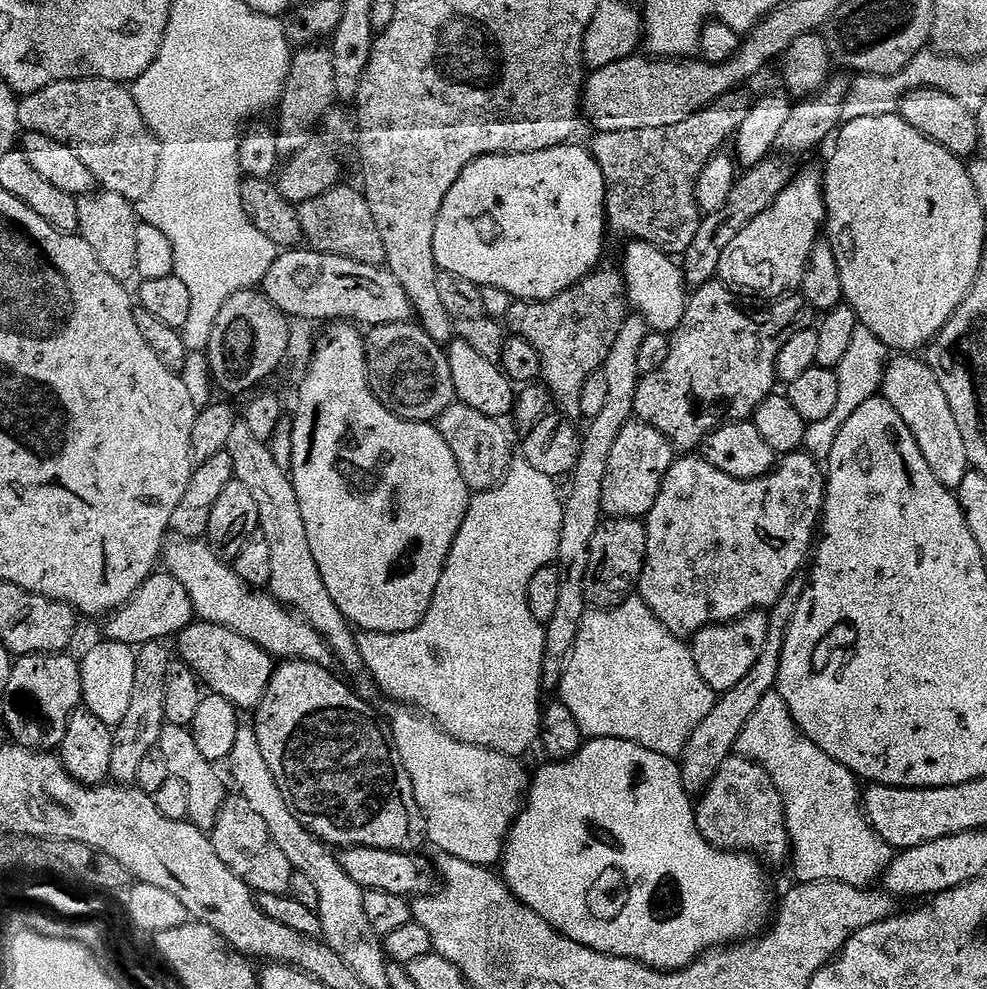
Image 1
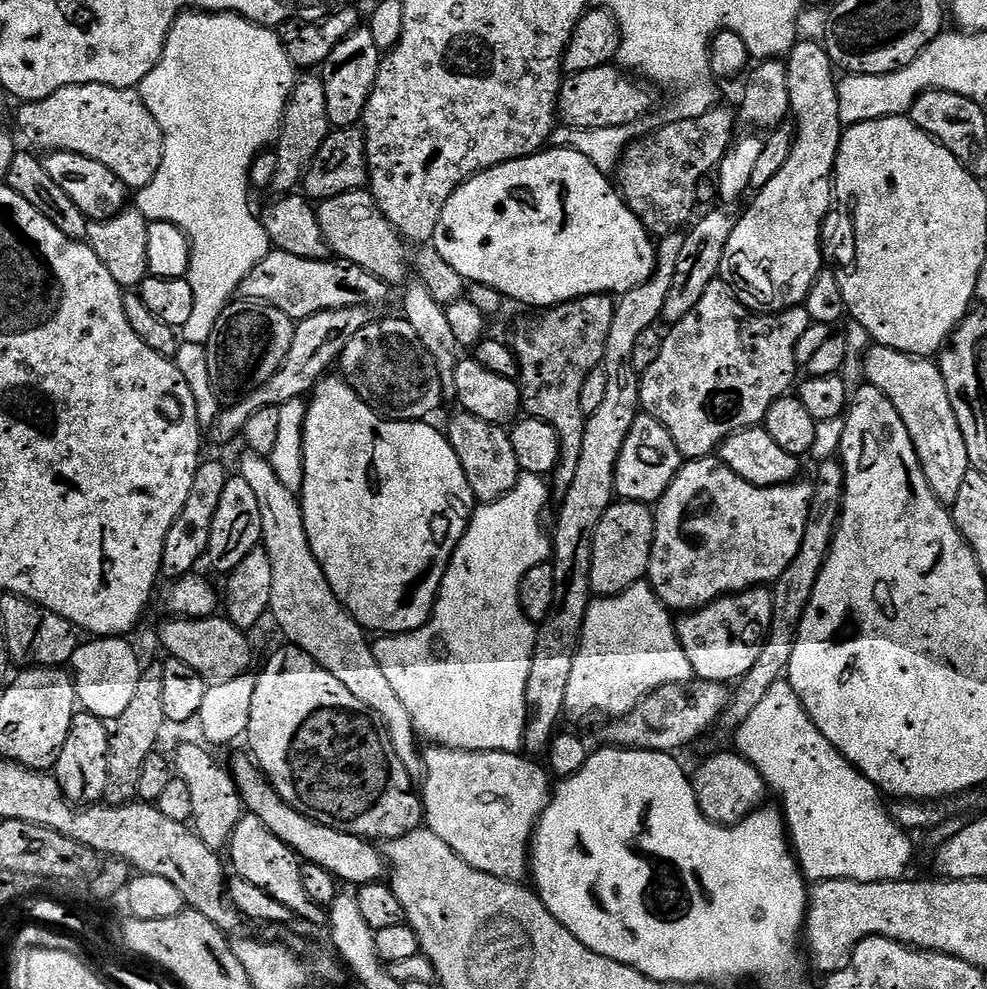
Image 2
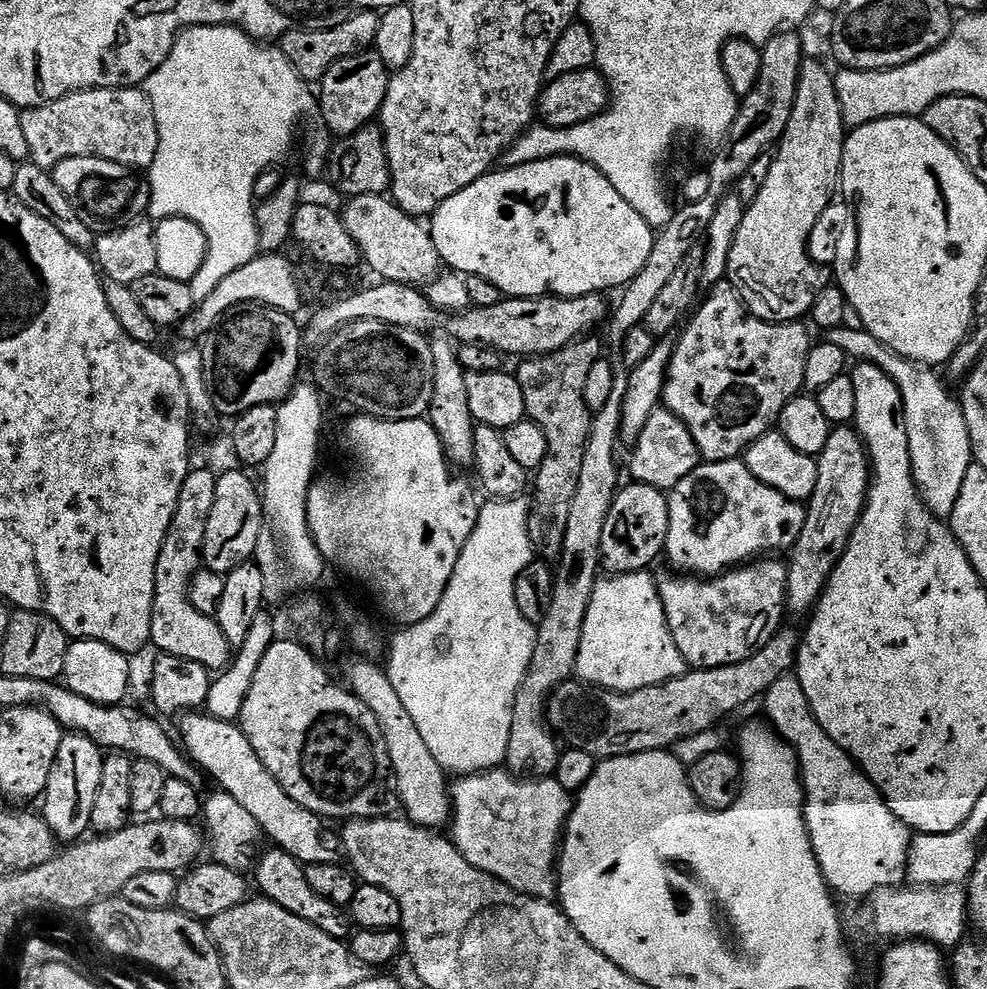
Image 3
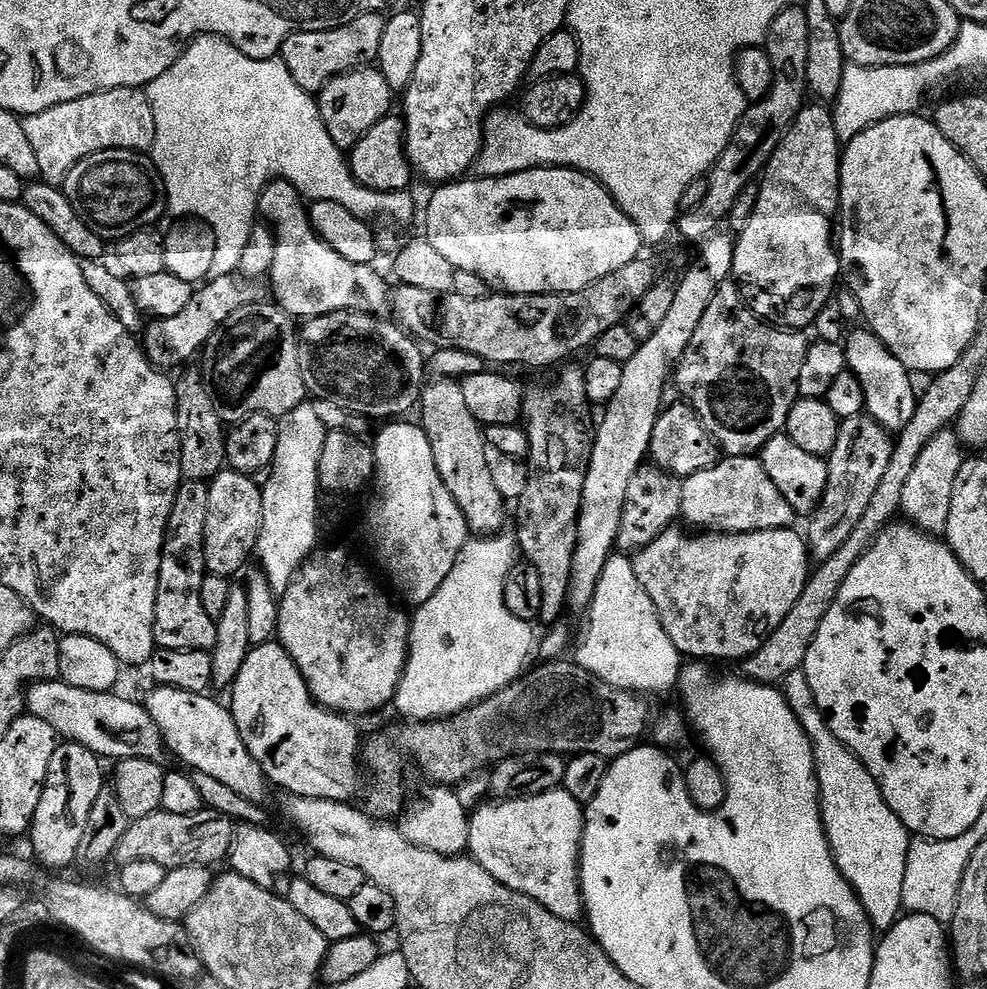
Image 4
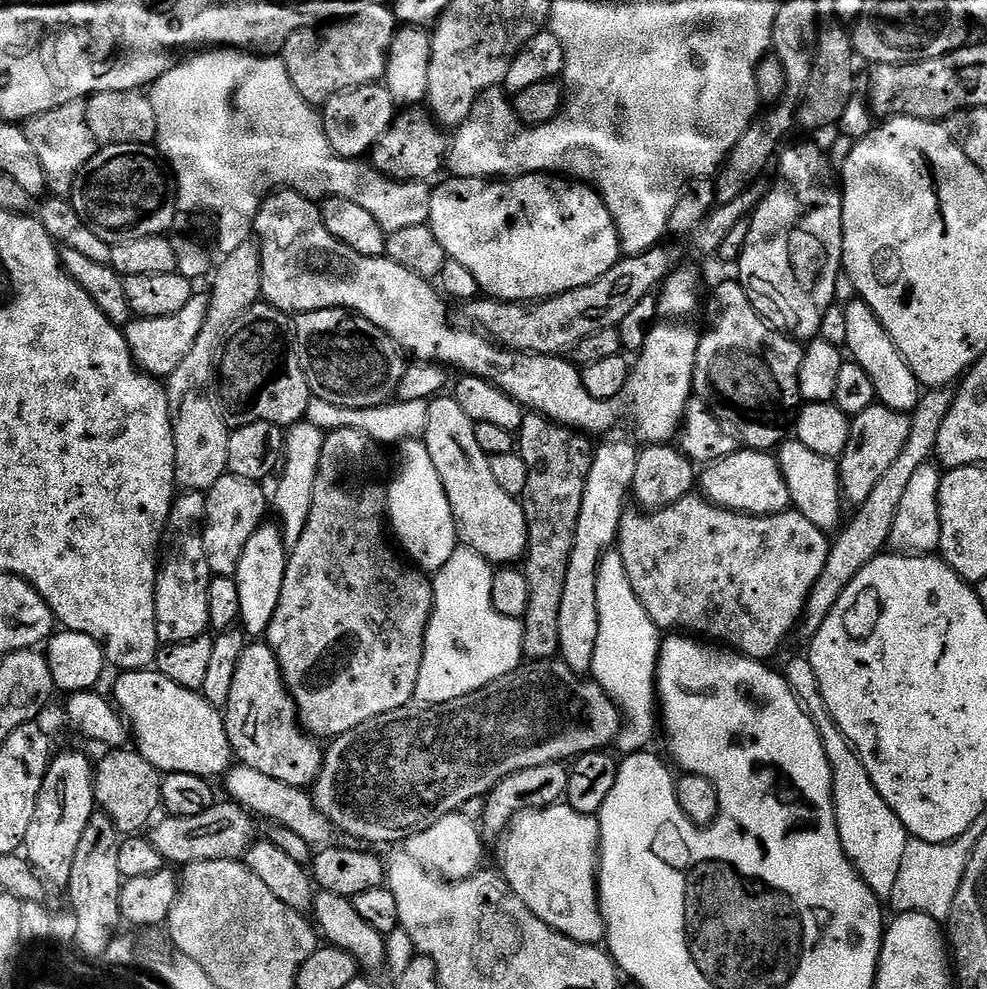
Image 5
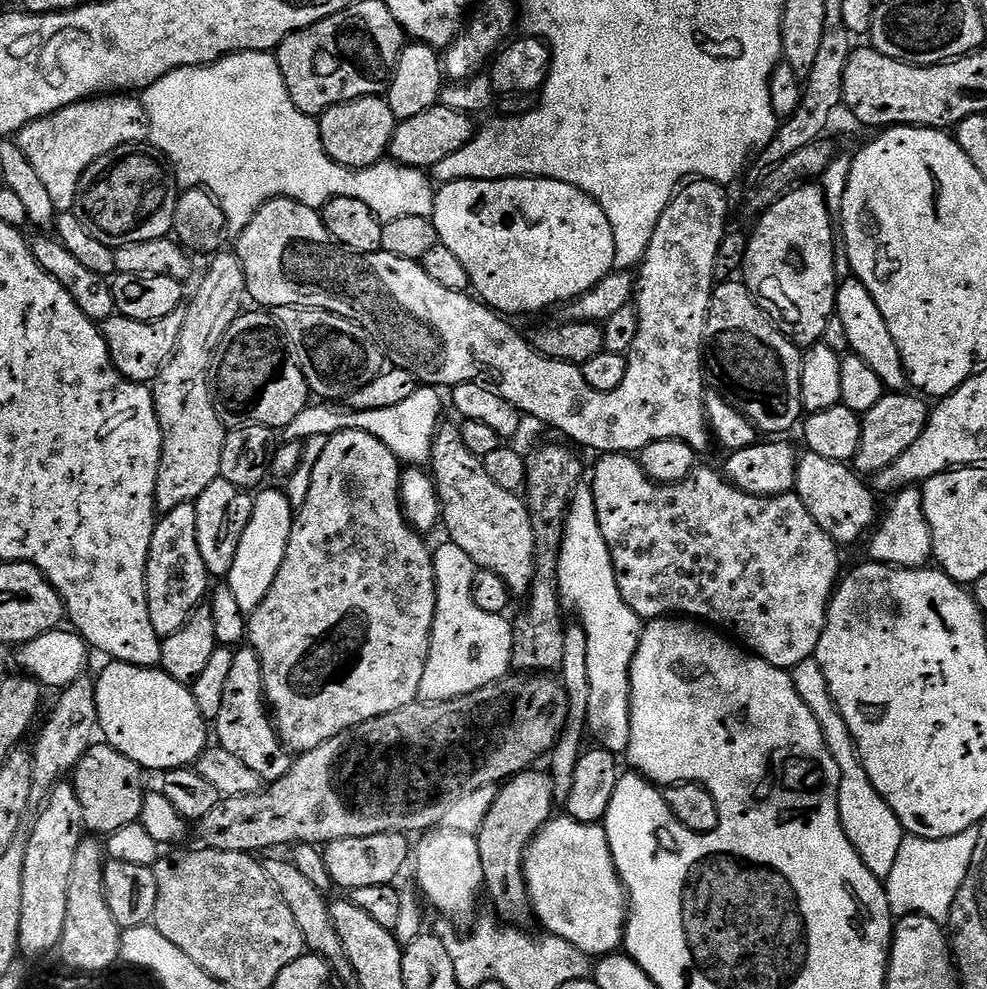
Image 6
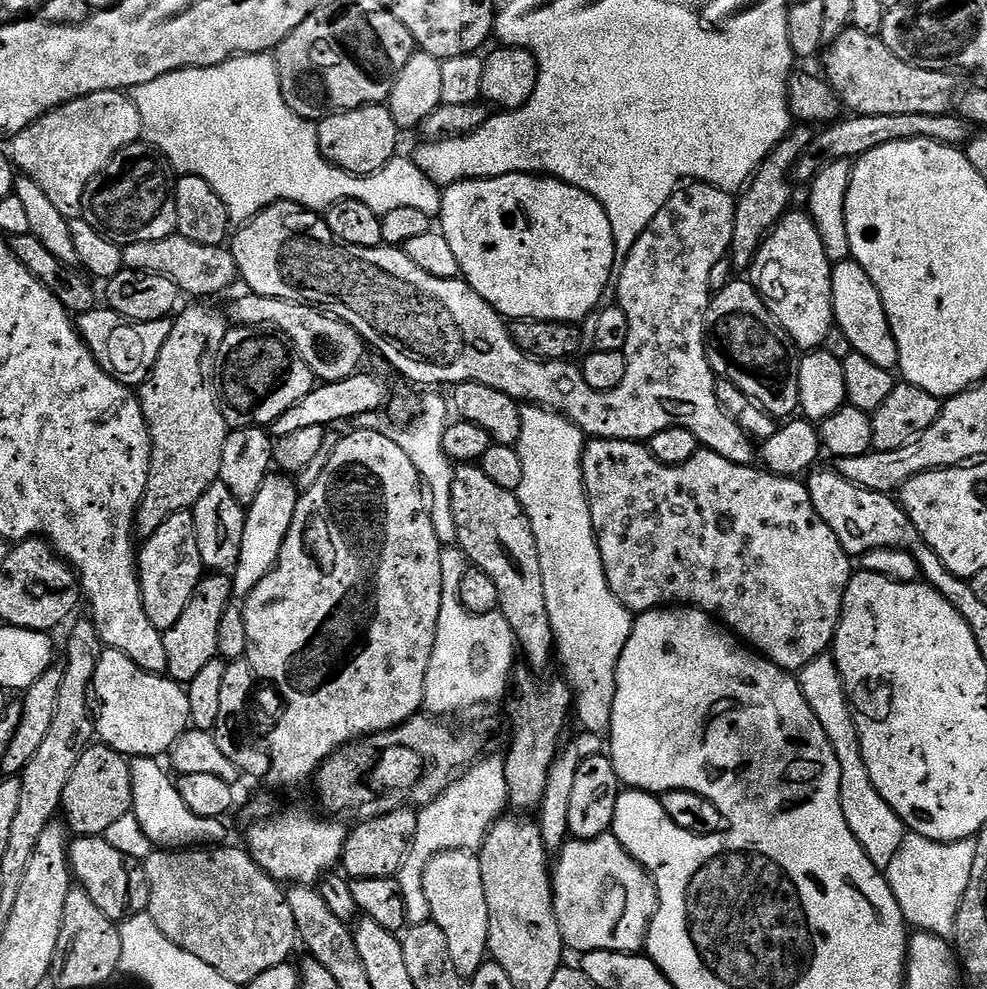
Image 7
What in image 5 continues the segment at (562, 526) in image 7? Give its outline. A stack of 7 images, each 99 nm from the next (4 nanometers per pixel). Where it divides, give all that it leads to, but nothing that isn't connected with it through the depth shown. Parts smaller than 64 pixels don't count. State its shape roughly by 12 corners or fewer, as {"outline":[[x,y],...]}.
{"outline":[[619,551],[598,574],[591,679],[624,721],[615,747],[658,736],[661,629]]}

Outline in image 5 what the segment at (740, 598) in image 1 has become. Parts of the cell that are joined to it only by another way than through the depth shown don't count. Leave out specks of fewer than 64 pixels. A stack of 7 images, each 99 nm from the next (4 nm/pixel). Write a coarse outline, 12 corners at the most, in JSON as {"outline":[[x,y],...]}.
{"outline":[[729,451],[699,473],[704,499],[747,516],[789,511],[771,451]]}

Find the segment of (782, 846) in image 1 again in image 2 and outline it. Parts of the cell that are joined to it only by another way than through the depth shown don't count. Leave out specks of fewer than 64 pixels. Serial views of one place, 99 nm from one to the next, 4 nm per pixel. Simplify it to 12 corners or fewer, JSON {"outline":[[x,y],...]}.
{"outline":[[735,750],[691,782],[702,814],[737,824],[765,803],[756,767]]}

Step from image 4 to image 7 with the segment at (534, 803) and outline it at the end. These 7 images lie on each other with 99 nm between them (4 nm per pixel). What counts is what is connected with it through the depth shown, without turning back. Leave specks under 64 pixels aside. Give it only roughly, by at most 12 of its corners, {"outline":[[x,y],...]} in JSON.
{"outline":[[611,834],[552,872],[565,945],[639,953],[655,879]]}

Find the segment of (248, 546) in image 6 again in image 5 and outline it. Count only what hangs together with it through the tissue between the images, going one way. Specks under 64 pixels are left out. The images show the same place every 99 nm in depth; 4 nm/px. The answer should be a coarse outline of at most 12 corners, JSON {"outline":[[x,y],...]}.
{"outline":[[275,523],[246,542],[236,571],[239,627],[269,631],[288,552]]}

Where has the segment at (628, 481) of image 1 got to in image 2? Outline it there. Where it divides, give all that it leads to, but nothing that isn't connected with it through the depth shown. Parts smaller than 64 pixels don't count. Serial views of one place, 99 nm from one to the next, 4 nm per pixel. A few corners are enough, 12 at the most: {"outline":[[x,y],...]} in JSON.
{"outline":[[636,416],[618,454],[616,496],[655,505],[682,457],[670,430]]}

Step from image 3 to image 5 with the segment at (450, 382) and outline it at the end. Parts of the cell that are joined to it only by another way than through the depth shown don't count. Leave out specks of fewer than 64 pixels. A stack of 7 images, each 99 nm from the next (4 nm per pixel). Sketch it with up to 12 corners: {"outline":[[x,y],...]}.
{"outline":[[455,395],[428,401],[426,450],[461,545],[492,566],[528,550],[506,494]]}

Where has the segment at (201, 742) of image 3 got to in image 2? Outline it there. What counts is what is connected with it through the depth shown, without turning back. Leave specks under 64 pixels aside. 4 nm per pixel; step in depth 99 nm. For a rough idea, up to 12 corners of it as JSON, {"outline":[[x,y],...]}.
{"outline":[[251,755],[230,773],[243,807],[301,861],[351,886],[385,875],[381,849],[315,824],[274,790]]}

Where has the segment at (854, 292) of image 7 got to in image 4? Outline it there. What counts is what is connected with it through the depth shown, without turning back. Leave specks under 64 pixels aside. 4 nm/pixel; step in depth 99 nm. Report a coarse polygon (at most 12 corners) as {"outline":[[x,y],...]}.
{"outline":[[870,330],[847,333],[867,415],[899,434],[914,418],[908,367]]}

